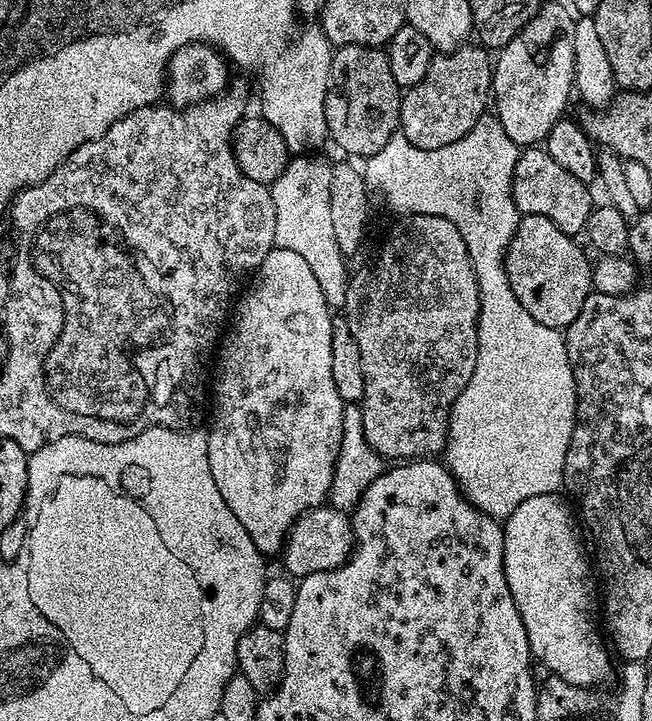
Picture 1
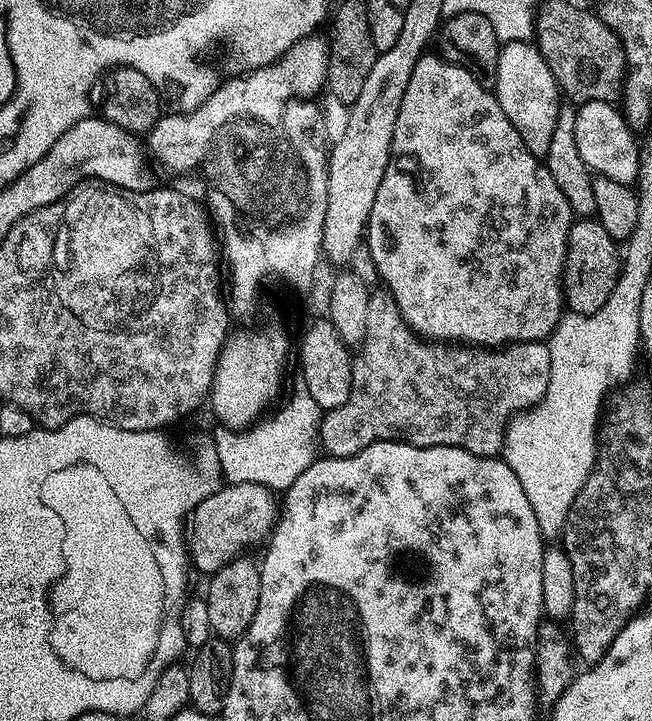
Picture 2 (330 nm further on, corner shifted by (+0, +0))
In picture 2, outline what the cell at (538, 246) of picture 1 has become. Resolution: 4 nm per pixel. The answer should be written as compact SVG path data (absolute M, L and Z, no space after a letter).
M580 218L573 223L568 235L568 253L564 263L564 299L573 312L589 316L602 306L620 280L622 252L617 241L606 234L600 221L595 218Z

